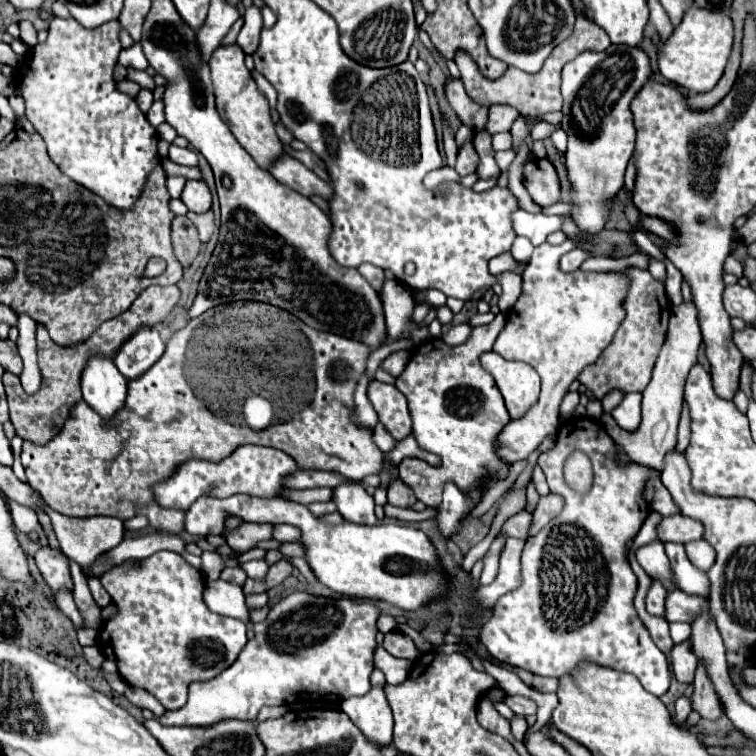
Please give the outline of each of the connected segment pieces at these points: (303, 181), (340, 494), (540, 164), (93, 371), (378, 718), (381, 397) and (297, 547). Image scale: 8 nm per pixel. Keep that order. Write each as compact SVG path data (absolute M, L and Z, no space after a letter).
M284 153L272 167L270 167L270 173L276 181L280 181L282 185L298 191L300 195L304 197L312 197L312 195L318 195L322 199L330 199L334 197L334 191L332 191L332 185L322 181L314 171L306 169L300 161L292 159L288 153Z
M342 483L334 487L332 501L344 521L358 523L358 525L374 525L374 499L366 493L360 483Z
M534 159L524 167L524 177L522 177L524 187L528 189L530 197L542 205L554 205L562 197L562 187L560 187L560 177L556 167L548 159Z
M92 357L82 373L82 395L102 419L110 421L124 409L128 381L110 359Z
M382 687L370 689L364 697L344 701L340 709L352 719L352 723L370 743L378 747L388 747L392 743L392 711Z
M377 380L369 385L367 395L380 421L384 423L384 427L398 441L402 441L412 431L406 397L396 389L396 385L381 383Z
M300 542L283 543L279 550L284 556L292 556L292 557L305 556L305 549Z

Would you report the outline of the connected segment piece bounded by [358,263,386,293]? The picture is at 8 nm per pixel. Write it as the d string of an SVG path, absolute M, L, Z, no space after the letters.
M363 263L358 267L359 273L372 285L377 293L380 293L385 274L380 268L371 268L370 265Z

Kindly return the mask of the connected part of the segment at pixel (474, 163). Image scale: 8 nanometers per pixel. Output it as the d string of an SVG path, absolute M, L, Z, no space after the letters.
M464 143L462 149L458 151L458 161L456 161L456 171L458 175L470 175L478 167L478 153L474 151L472 143Z

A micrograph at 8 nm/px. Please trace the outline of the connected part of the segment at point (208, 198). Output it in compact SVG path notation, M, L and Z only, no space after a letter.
M186 181L180 199L194 213L206 213L212 207L212 194L204 181Z

